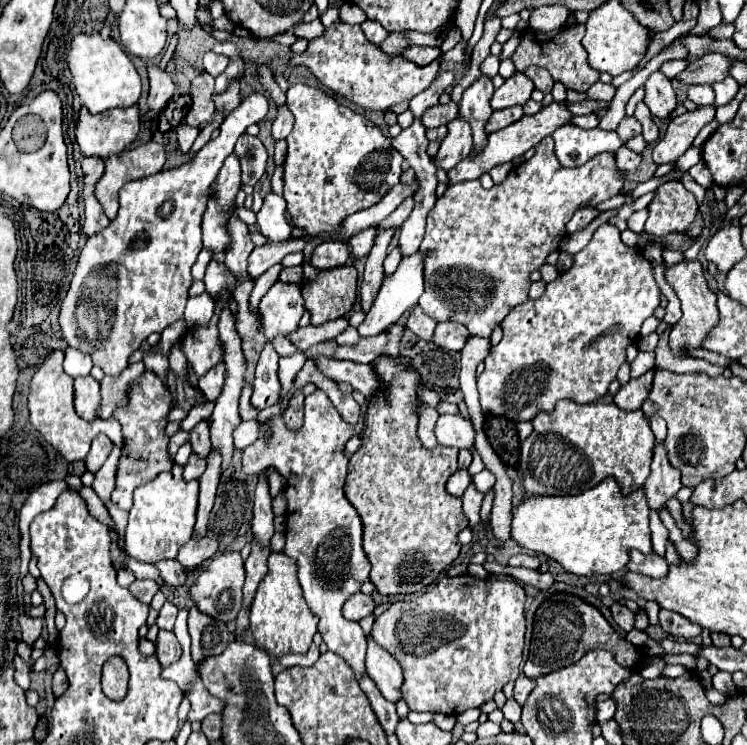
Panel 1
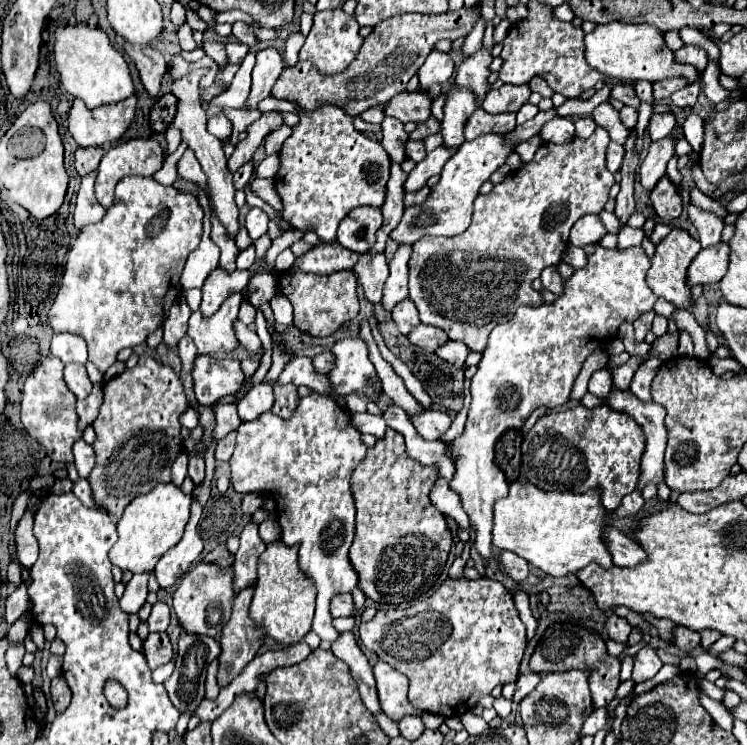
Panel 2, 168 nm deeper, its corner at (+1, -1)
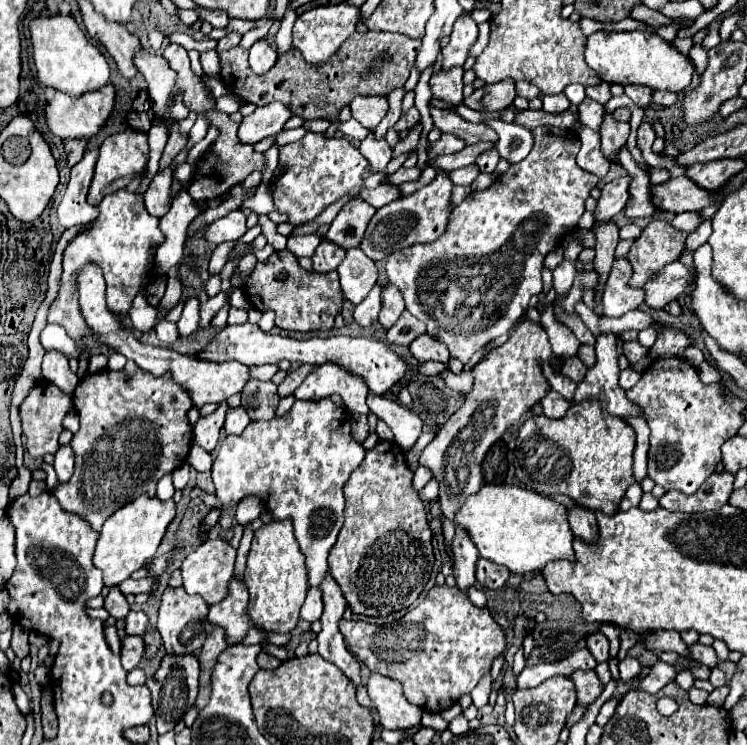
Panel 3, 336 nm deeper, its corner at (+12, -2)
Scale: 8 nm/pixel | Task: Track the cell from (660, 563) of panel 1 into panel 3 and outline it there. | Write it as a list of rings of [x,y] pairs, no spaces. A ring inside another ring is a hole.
[[[582,506],[568,508],[568,524],[576,538],[592,544],[598,538],[598,524],[592,510],[586,510]]]

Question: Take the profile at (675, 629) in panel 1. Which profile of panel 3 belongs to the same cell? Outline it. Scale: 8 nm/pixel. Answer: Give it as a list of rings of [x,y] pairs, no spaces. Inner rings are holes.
[[[696,642],[694,646],[690,646],[690,652],[692,652],[692,658],[696,662],[700,662],[700,664],[704,664],[708,668],[714,668],[718,664],[718,656],[716,656],[712,646],[704,646],[704,644]]]

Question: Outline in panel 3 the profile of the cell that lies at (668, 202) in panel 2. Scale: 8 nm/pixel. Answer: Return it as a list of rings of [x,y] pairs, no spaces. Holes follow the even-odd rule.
[[[628,146],[618,152],[618,158],[622,166],[628,170],[630,176],[630,186],[628,186],[628,206],[624,208],[624,216],[634,220],[634,218],[650,218],[654,216],[656,208],[652,204],[650,196],[650,178],[648,174],[634,162],[632,154],[628,152]]]

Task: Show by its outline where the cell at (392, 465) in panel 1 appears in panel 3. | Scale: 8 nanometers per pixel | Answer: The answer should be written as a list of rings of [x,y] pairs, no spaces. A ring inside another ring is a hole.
[[[378,442],[352,472],[344,496],[346,522],[330,550],[328,566],[350,610],[364,616],[388,616],[414,606],[430,580],[434,552],[426,506],[412,490],[412,472],[406,468],[404,452],[394,442]],[[392,532],[406,536],[386,536]]]

